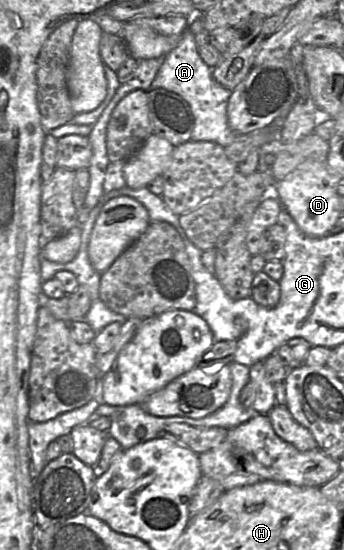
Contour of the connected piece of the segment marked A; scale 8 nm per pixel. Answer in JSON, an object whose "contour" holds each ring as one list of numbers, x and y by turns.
{"contour":[[186,29,181,42,164,56,163,63,149,89,163,88,181,96,190,106,194,116,192,141,210,141,223,147,237,141,238,135,232,131,227,120,227,106,232,91,223,87,212,76,213,69,201,59,195,35]]}

